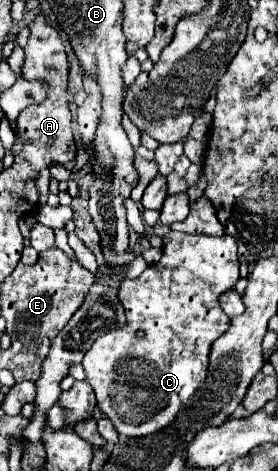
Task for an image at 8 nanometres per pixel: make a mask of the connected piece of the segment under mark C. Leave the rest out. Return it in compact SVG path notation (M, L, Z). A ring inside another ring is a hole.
M168 232L162 242L162 258L156 264L150 264L138 278L126 278L122 282L118 298L126 310L126 326L100 336L82 360L86 382L96 394L96 406L112 420L118 434L130 438L148 436L168 426L204 384L210 346L230 328L230 318L222 312L218 296L232 290L240 278L236 240L228 234L214 238ZM138 330L144 330L146 336L136 338Z

